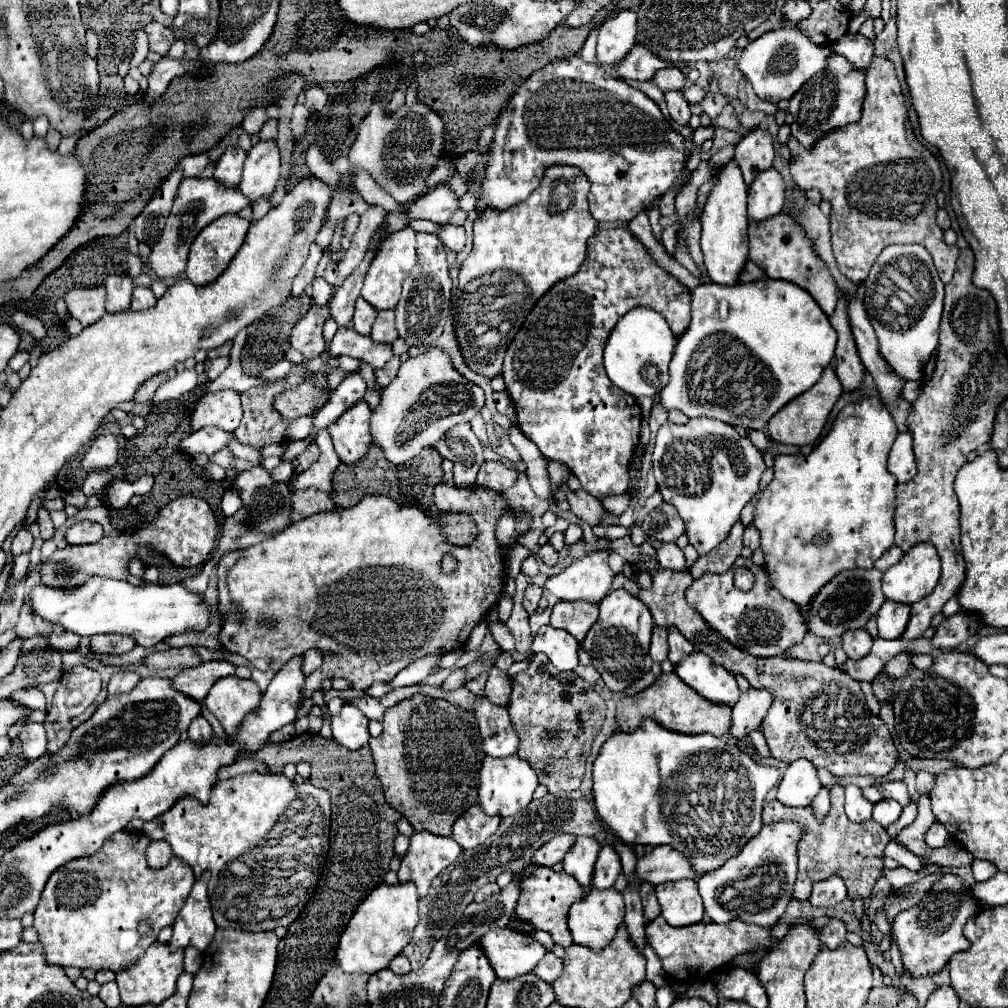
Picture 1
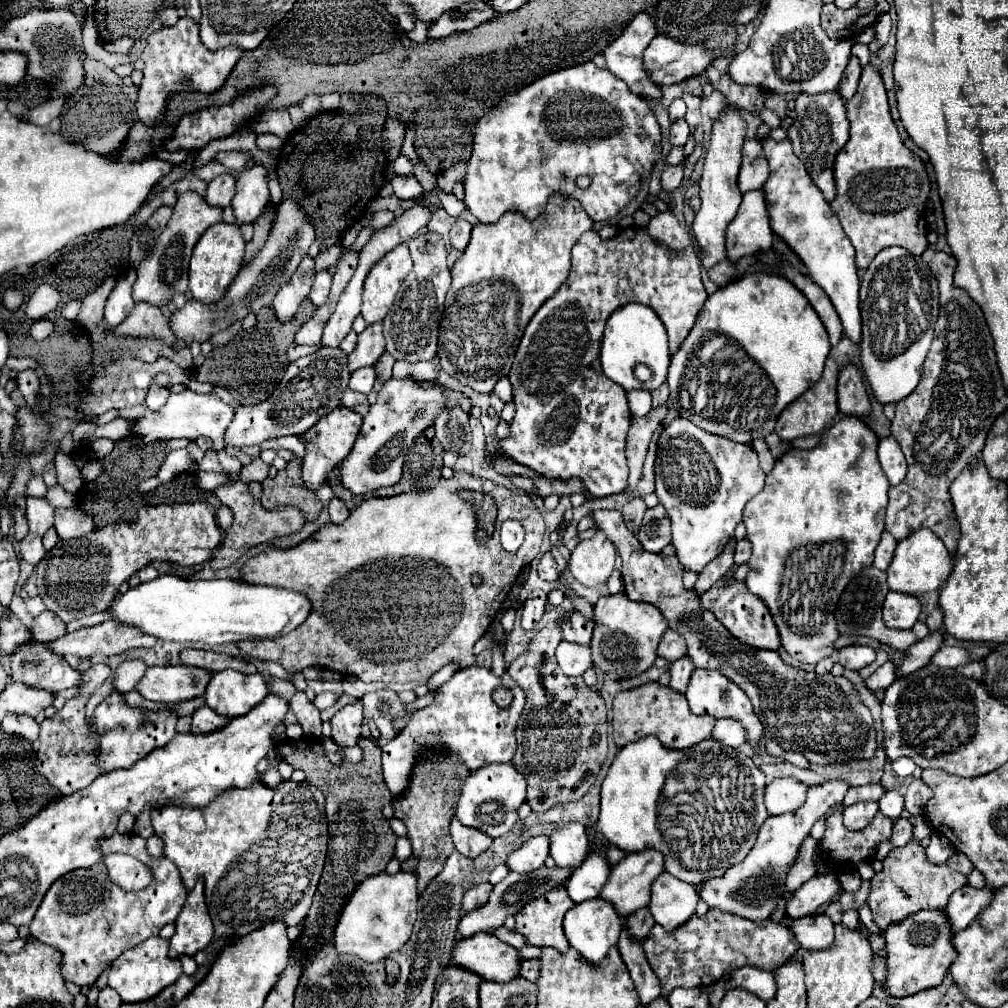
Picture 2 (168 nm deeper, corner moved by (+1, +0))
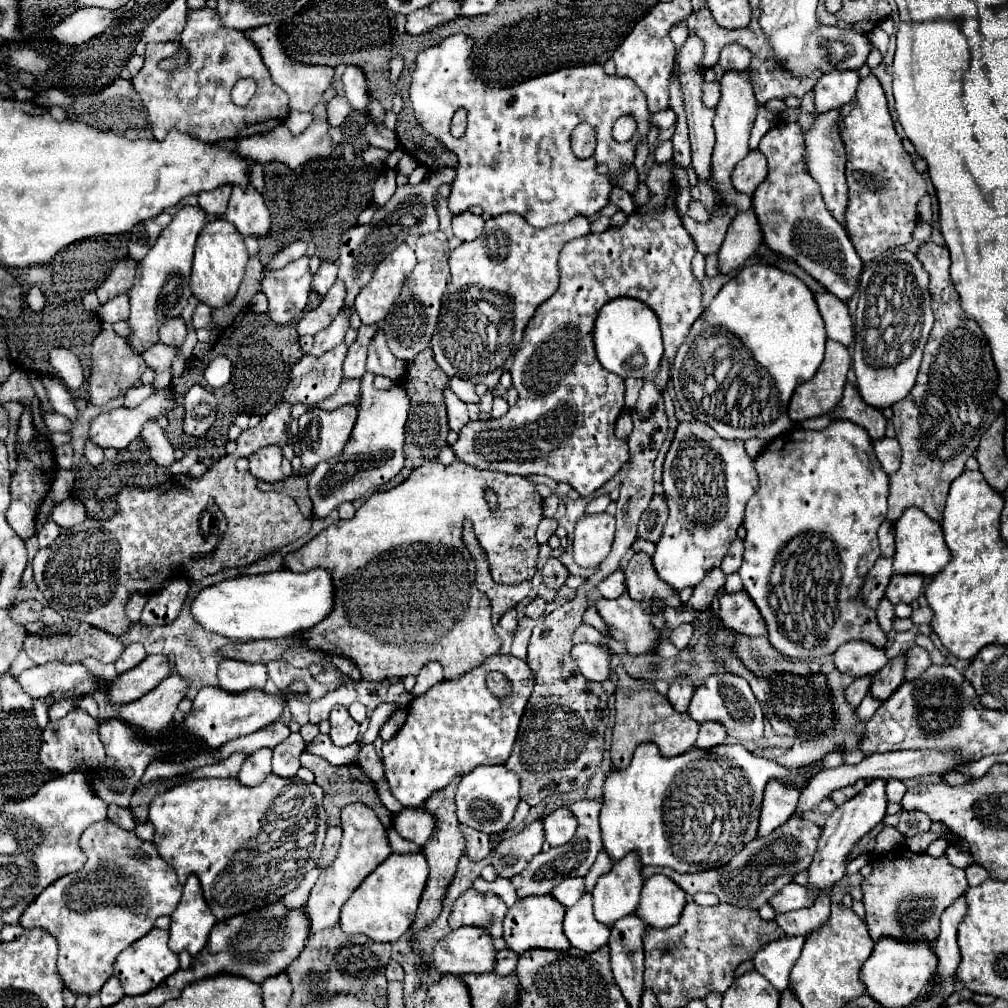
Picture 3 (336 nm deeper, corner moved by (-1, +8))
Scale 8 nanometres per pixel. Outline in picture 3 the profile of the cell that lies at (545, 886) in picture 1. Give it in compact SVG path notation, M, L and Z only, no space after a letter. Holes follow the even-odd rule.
M551 894L527 896L523 900L517 900L517 904L509 908L505 922L503 922L503 938L507 942L507 948L511 948L513 952L521 952L521 954L531 948L569 950L571 944L567 936L563 934L563 916L565 916L565 906L559 904Z

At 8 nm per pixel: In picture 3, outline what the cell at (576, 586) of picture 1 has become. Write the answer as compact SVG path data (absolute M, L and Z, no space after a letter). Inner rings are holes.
M583 514L575 526L573 558L583 568L597 568L609 554L615 534L615 518L603 514Z

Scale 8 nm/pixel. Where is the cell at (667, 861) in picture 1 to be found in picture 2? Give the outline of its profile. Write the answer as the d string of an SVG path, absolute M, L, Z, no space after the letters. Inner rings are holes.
M643 850L643 852L637 852L637 854L627 854L619 864L615 864L611 868L609 880L601 888L599 898L609 902L609 904L613 904L613 908L617 910L617 914L621 918L627 918L633 912L637 912L639 908L649 904L651 884L661 872L663 872L663 856L661 856L661 852L657 852L657 850Z

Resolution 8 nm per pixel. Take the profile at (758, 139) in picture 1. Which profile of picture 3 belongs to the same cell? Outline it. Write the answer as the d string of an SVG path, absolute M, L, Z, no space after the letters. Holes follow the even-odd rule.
M751 150L733 170L731 182L735 190L743 194L753 194L755 188L765 180L767 176L767 160L759 150Z

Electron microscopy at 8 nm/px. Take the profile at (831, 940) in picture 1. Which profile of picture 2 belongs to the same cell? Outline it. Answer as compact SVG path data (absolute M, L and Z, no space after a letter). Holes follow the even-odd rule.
M827 914L793 920L789 930L797 936L797 942L803 950L823 950L833 944L833 922Z

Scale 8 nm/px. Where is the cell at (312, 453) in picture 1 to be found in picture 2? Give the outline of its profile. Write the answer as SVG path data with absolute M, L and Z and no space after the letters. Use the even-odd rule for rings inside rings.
M297 458L287 466L287 470L277 472L275 478L267 478L261 482L263 496L261 502L265 508L275 508L279 504L289 504L301 508L307 522L315 522L321 512L321 502L317 500L315 492L307 490L301 480L301 460ZM305 492L305 494L303 494Z

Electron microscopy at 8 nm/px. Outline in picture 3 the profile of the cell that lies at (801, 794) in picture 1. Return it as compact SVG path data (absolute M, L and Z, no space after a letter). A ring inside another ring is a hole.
M775 778L769 780L765 786L765 798L761 806L761 824L759 824L757 836L767 836L777 826L785 824L795 812L797 800L799 800L799 790Z

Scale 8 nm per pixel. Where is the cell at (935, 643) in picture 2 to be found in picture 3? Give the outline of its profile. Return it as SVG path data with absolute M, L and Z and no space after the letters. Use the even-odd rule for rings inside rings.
M905 654L891 658L875 676L873 676L873 684L871 684L871 694L879 700L887 700L887 696L891 696L891 692L895 692L895 688L903 682L905 678Z

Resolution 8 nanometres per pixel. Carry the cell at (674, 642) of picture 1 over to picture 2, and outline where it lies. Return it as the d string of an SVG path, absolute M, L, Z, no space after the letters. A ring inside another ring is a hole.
M683 656L677 662L673 662L671 668L669 668L669 674L671 674L669 688L673 688L673 690L677 690L677 692L683 694L685 688L687 688L687 684L689 684L689 678L693 674L693 664L691 664L689 656Z

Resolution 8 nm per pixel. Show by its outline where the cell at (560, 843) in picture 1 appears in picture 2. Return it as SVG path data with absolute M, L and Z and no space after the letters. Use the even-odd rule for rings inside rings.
M533 836L521 848L511 852L505 860L507 868L519 874L533 872L545 864L549 856L549 838L547 836Z

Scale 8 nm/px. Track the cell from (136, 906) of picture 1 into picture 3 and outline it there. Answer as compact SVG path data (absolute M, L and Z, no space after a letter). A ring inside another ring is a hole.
M99 822L87 828L87 832L83 832L81 836L81 848L87 852L85 866L79 872L61 876L59 880L49 884L49 888L45 888L27 906L27 910L21 916L21 926L23 928L45 928L47 932L57 932L57 942L59 942L57 970L59 970L61 980L65 982L67 988L71 988L77 994L93 994L113 974L113 962L117 954L125 950L131 942L145 936L153 928L157 918L171 916L175 912L181 900L183 886L179 884L173 868L159 856L153 842L145 842L135 832L123 830L111 822ZM135 848L145 848L151 860L147 860L145 864L133 860L129 854ZM91 952L93 952L93 966L97 958L97 966L93 972L93 984L91 984Z

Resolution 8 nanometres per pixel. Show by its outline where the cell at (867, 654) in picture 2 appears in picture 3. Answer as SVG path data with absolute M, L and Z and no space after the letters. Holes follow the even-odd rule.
M851 640L837 648L837 652L833 654L833 662L839 672L859 678L881 670L887 664L887 656L883 648L875 648L865 640Z

